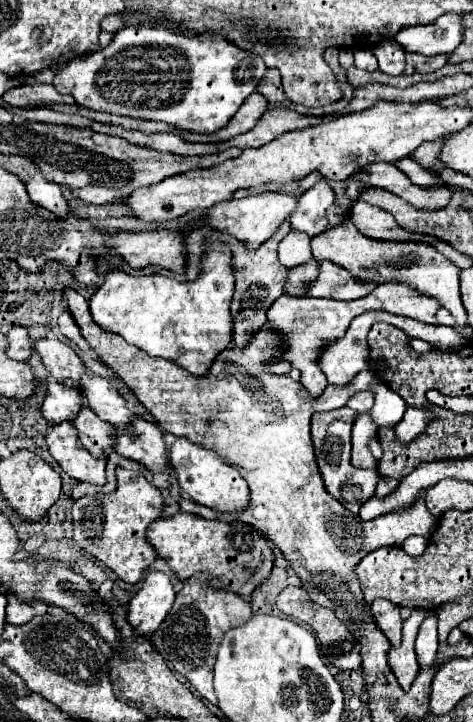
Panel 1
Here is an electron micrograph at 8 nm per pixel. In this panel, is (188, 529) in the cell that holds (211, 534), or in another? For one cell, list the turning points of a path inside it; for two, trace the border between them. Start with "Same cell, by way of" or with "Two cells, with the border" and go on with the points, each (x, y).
Same cell, by way of (200, 530)

